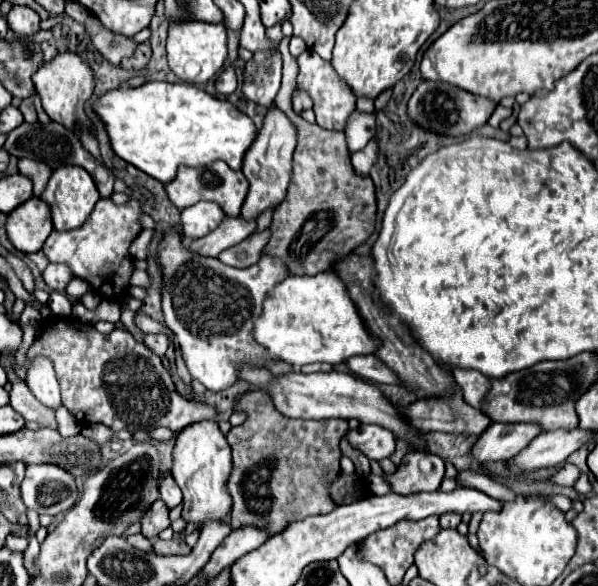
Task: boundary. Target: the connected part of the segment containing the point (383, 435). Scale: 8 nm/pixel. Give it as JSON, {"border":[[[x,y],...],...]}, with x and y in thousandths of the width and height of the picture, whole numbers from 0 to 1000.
{"border":[[[600,725],[597,732],[580,735],[580,749],[594,766],[607,770],[617,783],[627,787],[654,780],[664,756],[664,746],[634,725]]]}

